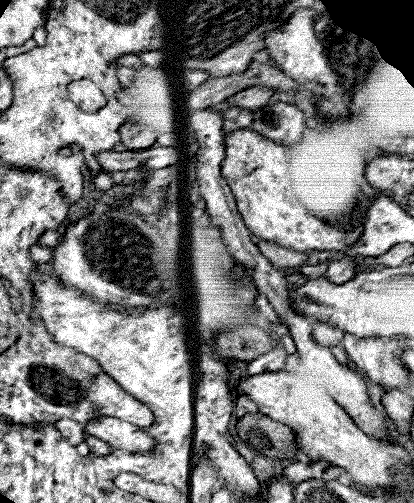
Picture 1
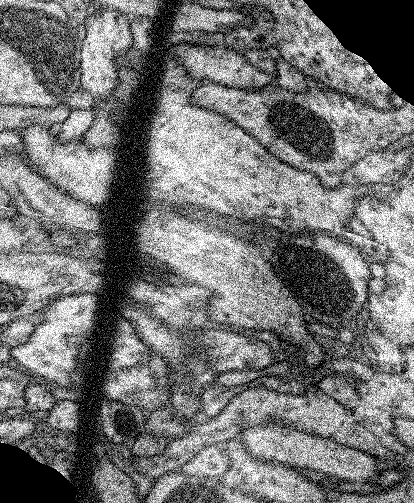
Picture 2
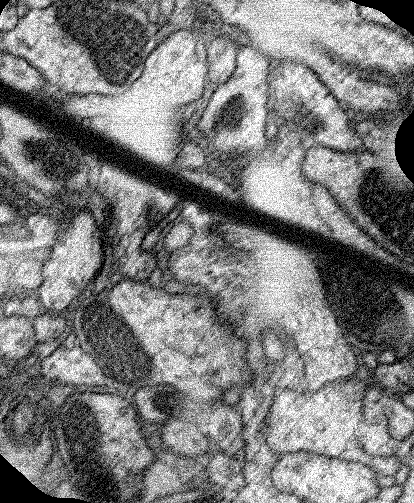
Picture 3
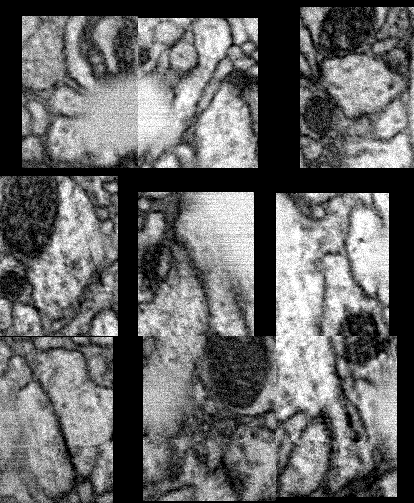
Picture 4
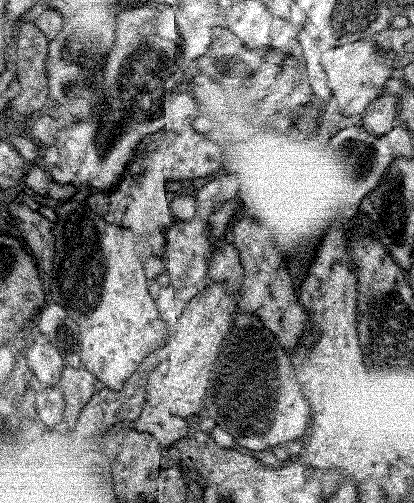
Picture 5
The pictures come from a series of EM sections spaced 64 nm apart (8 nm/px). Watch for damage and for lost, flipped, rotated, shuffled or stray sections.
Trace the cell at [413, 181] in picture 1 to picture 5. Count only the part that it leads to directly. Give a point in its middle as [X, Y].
[37, 231]

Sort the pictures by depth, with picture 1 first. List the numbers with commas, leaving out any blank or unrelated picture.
1, 2, 4, 3, 5

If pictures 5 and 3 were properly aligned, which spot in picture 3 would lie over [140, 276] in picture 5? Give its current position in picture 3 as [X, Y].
[155, 291]

